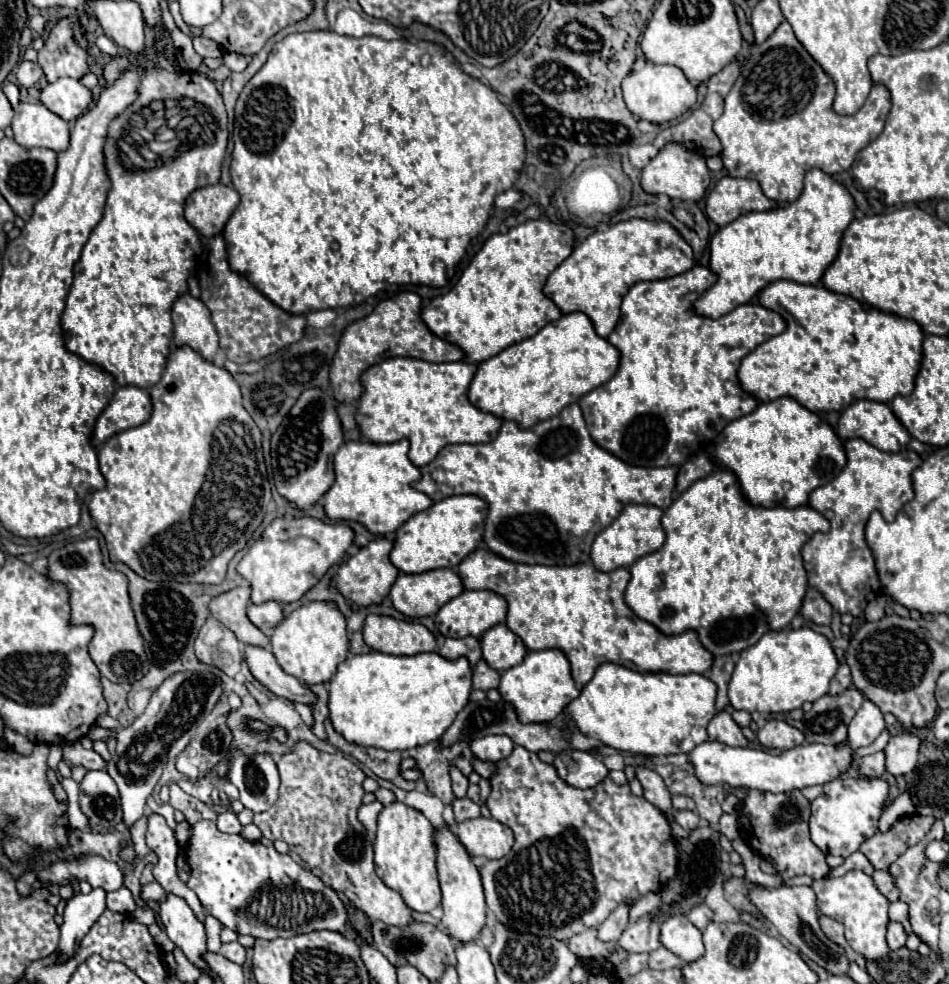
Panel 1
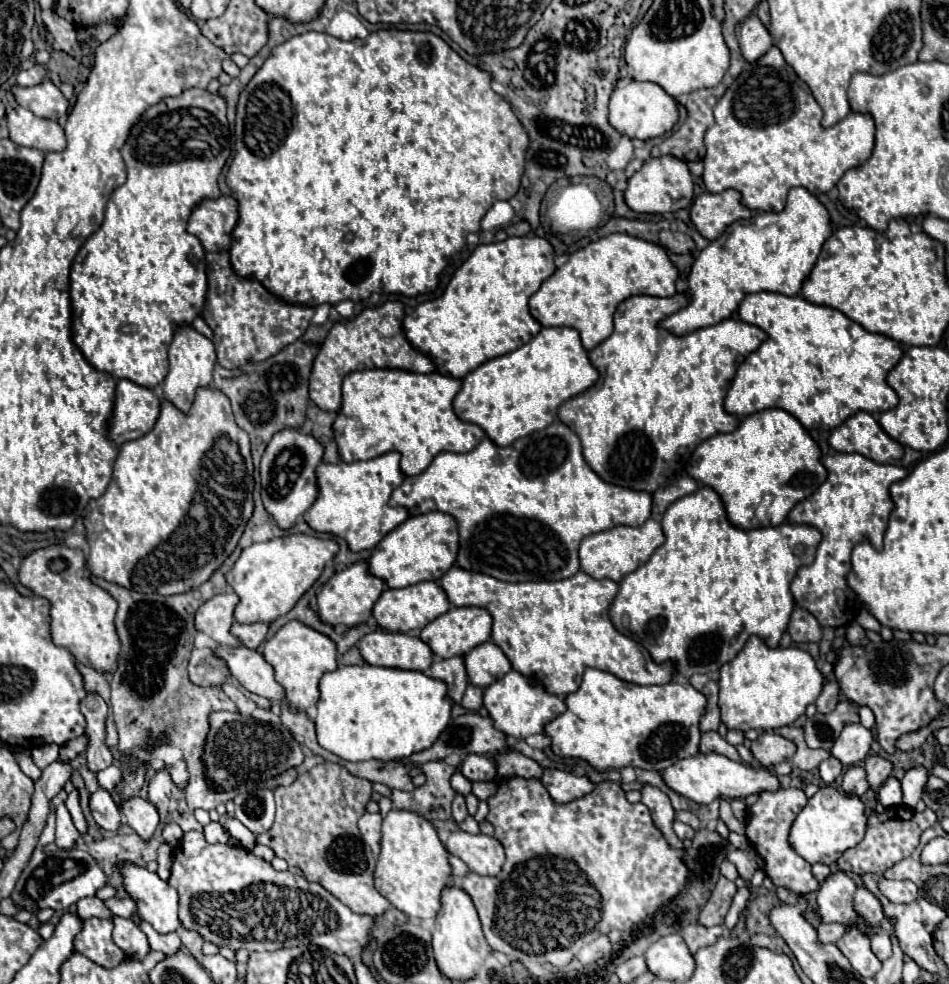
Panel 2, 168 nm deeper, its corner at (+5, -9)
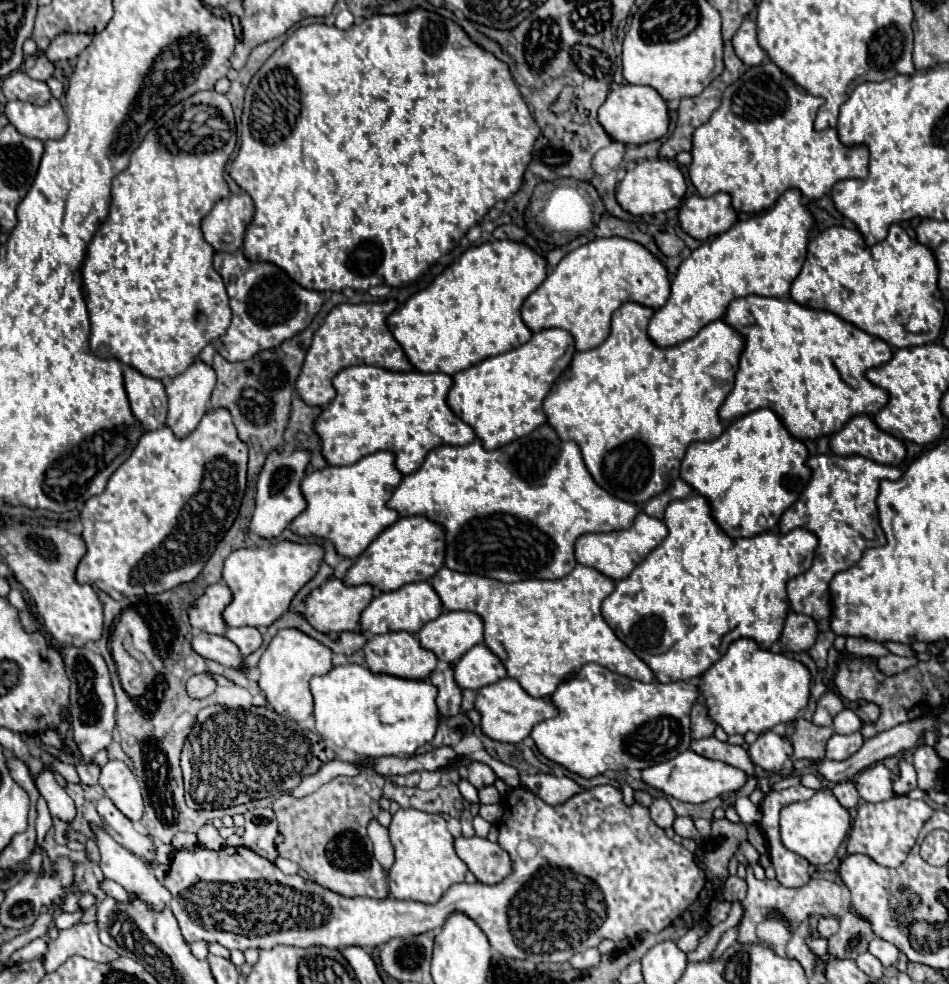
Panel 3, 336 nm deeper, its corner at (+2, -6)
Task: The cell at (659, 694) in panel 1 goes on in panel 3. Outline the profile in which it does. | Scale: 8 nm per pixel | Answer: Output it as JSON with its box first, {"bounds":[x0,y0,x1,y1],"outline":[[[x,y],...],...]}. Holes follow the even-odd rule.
{"bounds":[531,664,699,778],"outline":[[[585,664],[575,676],[565,680],[555,694],[551,696],[551,702],[559,708],[559,714],[555,718],[539,722],[531,730],[531,738],[535,740],[539,752],[547,756],[549,760],[569,768],[571,772],[593,778],[599,776],[611,768],[621,770],[643,770],[651,764],[661,764],[663,760],[671,760],[679,756],[679,752],[685,752],[691,748],[691,708],[699,696],[699,688],[689,682],[639,682],[631,680],[627,676],[615,674],[599,664]]]}

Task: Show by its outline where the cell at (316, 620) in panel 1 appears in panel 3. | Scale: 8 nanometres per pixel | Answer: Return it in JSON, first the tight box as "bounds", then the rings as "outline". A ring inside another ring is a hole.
{"bounds":[259,628,333,722],"outline":[[[297,628],[279,630],[259,660],[259,670],[261,670],[259,686],[261,686],[263,694],[267,696],[269,706],[275,712],[291,716],[297,722],[311,716],[313,714],[313,696],[309,690],[309,680],[317,674],[327,674],[333,668],[331,656],[333,656],[333,652],[327,646],[323,646],[315,638],[307,636],[305,632],[301,632]]]}

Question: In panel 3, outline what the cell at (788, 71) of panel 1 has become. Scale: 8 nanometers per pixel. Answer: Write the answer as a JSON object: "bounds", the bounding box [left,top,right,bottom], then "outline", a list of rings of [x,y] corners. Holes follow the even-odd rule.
{"bounds":[689,58,869,212],"outline":[[[765,58],[759,66],[747,68],[737,82],[725,88],[725,98],[721,98],[721,106],[713,112],[711,120],[699,126],[693,134],[693,164],[689,176],[699,196],[707,198],[717,192],[727,192],[731,194],[731,202],[737,212],[763,212],[771,208],[789,188],[801,190],[807,198],[821,198],[829,194],[833,184],[839,180],[867,178],[869,152],[865,144],[845,146],[839,140],[837,128],[821,132],[813,128],[813,120],[821,104],[823,98],[811,96],[799,88],[793,78],[781,72],[779,66],[769,58]]]}

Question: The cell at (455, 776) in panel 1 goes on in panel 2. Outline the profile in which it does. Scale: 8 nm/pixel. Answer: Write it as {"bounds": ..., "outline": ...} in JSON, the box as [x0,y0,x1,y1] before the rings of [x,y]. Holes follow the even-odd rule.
{"bounds":[452,795,468,823],"outline":[[[456,795],[454,803],[452,803],[452,815],[454,815],[454,821],[456,821],[456,823],[462,823],[462,821],[468,817],[466,803],[464,803],[464,797],[462,797],[462,795]]]}

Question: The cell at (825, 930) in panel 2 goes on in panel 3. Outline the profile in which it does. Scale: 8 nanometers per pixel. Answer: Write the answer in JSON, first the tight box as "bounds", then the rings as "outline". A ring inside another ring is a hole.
{"bounds":[817,918,839,938],"outline":[[[819,918],[819,924],[817,924],[817,932],[819,932],[819,936],[823,936],[823,938],[831,938],[837,930],[839,930],[839,922],[837,922],[837,918]]]}

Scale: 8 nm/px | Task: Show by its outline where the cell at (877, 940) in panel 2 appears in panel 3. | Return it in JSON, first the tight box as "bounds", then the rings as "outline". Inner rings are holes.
{"bounds":[869,938,899,966],"outline":[[[873,938],[873,940],[871,940],[871,944],[869,944],[869,952],[871,952],[873,956],[877,956],[877,958],[881,960],[883,966],[897,964],[899,950],[897,950],[893,944],[889,944],[889,942],[881,940],[881,938]]]}

